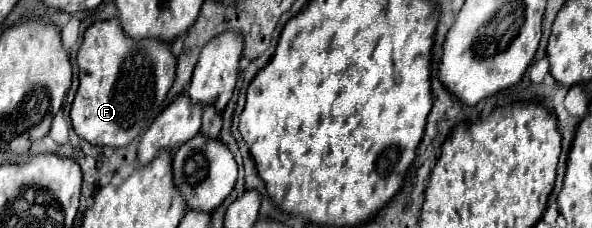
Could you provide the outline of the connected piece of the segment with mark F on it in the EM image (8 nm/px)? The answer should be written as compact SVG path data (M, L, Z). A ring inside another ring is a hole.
M118 18L94 22L84 34L76 60L80 68L80 86L70 110L72 126L84 140L98 146L128 146L138 136L144 122L158 112L176 74L176 58L170 52L170 44L162 40L128 38L124 36Z

